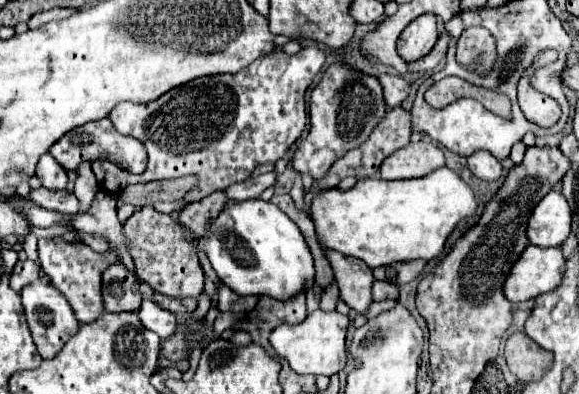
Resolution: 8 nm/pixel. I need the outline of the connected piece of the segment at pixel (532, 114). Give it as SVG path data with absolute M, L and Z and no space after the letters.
M534 66L526 68L520 78L517 87L518 103L528 120L540 127L549 128L560 119L561 109L554 99L537 92L530 86L528 78L532 74L532 70L534 70Z

